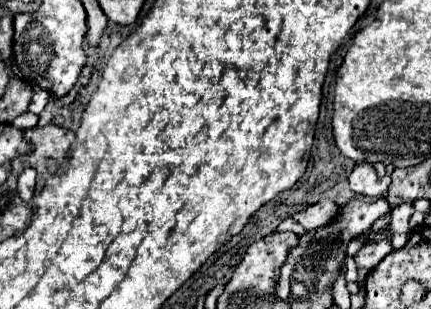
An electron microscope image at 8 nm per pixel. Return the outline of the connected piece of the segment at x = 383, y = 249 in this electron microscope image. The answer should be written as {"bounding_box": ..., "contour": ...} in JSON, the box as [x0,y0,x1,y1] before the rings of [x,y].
{"bounding_box":[354,239,392,271],"contour":[[[388,239],[384,241],[378,241],[378,243],[370,243],[370,245],[364,245],[356,255],[354,255],[354,261],[358,267],[364,267],[368,271],[372,271],[388,253],[392,253],[392,245]]]}

